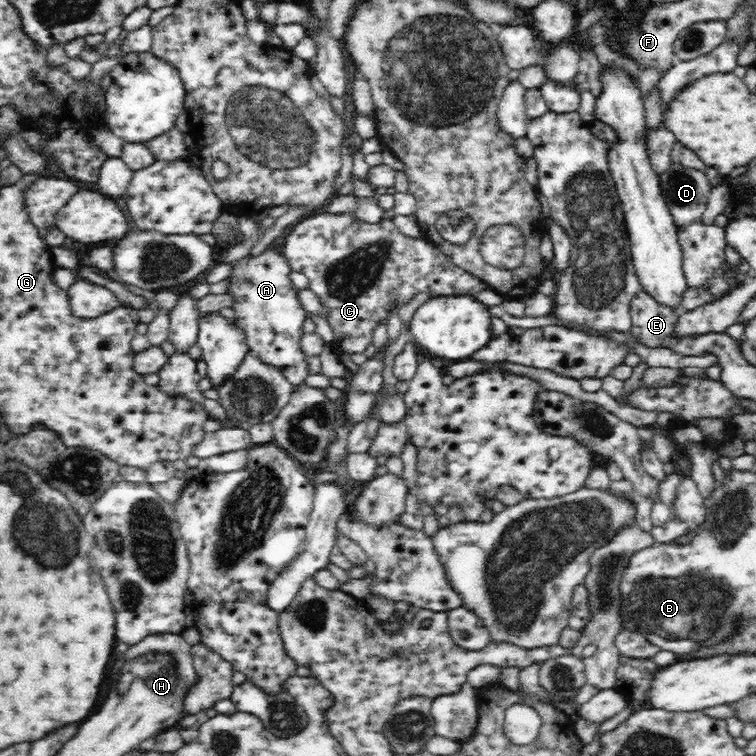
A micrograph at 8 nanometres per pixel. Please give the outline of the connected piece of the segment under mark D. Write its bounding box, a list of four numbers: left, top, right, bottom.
[657,158,713,224]

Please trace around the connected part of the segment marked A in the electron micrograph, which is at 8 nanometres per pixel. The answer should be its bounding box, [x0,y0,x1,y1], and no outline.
[230,248,308,386]

